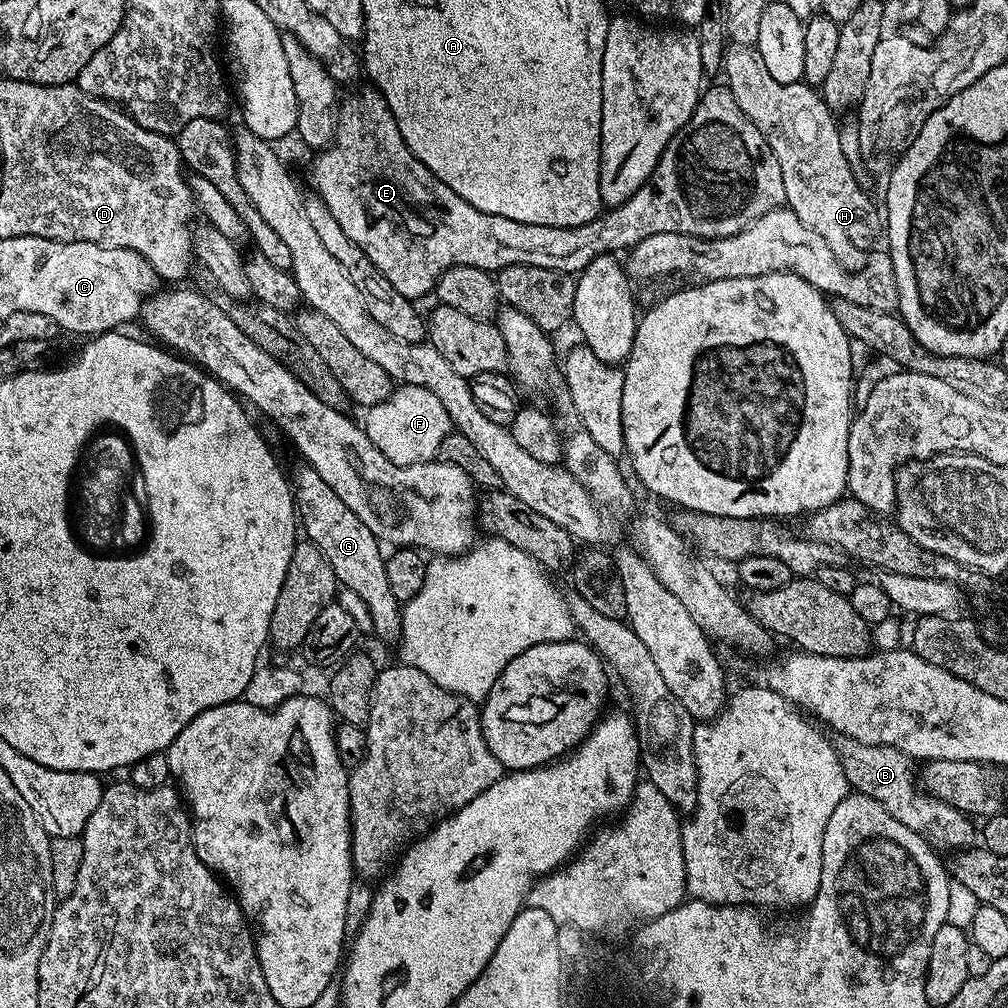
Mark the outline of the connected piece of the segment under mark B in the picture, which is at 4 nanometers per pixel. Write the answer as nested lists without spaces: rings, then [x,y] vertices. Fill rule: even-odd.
[[[844,738],[836,744],[836,753],[840,756],[840,765],[853,793],[874,798],[874,802],[883,806],[890,818],[898,818],[902,826],[914,830],[929,844],[940,850],[964,850],[973,843],[973,821],[954,806],[942,802],[937,796],[930,796],[927,792],[918,790],[918,776],[914,768],[912,772],[913,761],[906,754],[902,754],[902,750],[894,746],[863,744]]]

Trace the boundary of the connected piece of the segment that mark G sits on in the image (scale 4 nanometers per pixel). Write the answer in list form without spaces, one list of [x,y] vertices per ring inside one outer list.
[[[301,463],[299,467],[296,477],[293,475],[290,483],[298,509],[298,524],[303,535],[305,532],[308,535],[305,537],[318,546],[318,550],[322,550],[326,562],[330,562],[330,570],[334,570],[337,585],[340,588],[354,590],[354,594],[358,594],[358,598],[366,602],[366,610],[370,610],[372,632],[380,635],[384,640],[395,641],[400,635],[402,602],[394,598],[390,590],[390,582],[386,578],[386,566],[384,565],[386,552],[382,547],[382,542],[377,536],[370,534],[370,526],[366,526],[366,522],[362,522],[362,518],[358,518],[358,514],[354,514],[354,510],[350,510],[350,506],[346,506],[346,502],[342,502],[342,498],[338,498],[338,494],[334,494],[334,490],[330,490],[326,482],[322,482],[322,478],[318,478],[318,470],[314,470],[305,463]]]

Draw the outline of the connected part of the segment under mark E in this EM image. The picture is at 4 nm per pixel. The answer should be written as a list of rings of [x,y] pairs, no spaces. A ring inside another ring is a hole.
[[[726,86],[712,88],[709,92],[707,89],[701,95],[700,100],[696,104],[694,114],[688,119],[686,126],[679,128],[674,134],[674,138],[670,138],[666,150],[662,150],[660,161],[656,163],[656,168],[652,171],[652,176],[634,195],[626,198],[626,202],[609,207],[607,211],[597,216],[589,224],[570,224],[568,228],[562,228],[559,224],[514,222],[514,218],[502,218],[502,214],[486,214],[482,210],[470,206],[470,202],[466,202],[466,198],[454,194],[454,190],[450,190],[450,186],[446,186],[446,182],[438,179],[408,149],[406,142],[402,138],[402,130],[398,130],[398,122],[390,110],[386,98],[383,94],[377,92],[375,87],[367,87],[362,89],[361,92],[354,93],[353,96],[346,97],[345,100],[343,97],[342,103],[338,108],[336,134],[332,138],[332,143],[327,148],[317,151],[313,155],[316,156],[312,160],[312,184],[316,187],[313,189],[315,195],[319,196],[322,202],[326,202],[330,214],[334,214],[334,219],[338,222],[338,226],[342,226],[345,234],[350,237],[350,242],[354,242],[354,246],[362,246],[366,258],[370,258],[370,262],[374,262],[374,266],[378,266],[378,270],[387,278],[390,286],[394,286],[394,290],[398,290],[398,294],[402,294],[407,300],[413,302],[419,301],[419,296],[424,296],[427,292],[429,295],[436,287],[436,279],[446,270],[450,270],[450,266],[458,266],[459,264],[462,266],[478,266],[478,270],[486,270],[495,274],[502,271],[506,266],[525,264],[526,266],[542,266],[542,270],[558,270],[559,272],[578,274],[594,258],[605,254],[620,254],[620,251],[623,253],[625,250],[631,250],[638,242],[642,242],[642,238],[650,238],[650,234],[690,234],[691,236],[704,236],[708,240],[713,240],[719,236],[733,236],[746,226],[753,224],[758,218],[762,218],[762,214],[766,214],[771,208],[781,207],[785,203],[784,187],[782,186],[782,166],[778,166],[778,158],[774,158],[774,150],[770,150],[770,146],[766,142],[766,138],[758,130],[758,126],[754,126],[754,122],[750,122],[750,118],[746,118],[746,114],[738,106],[734,94]]]

